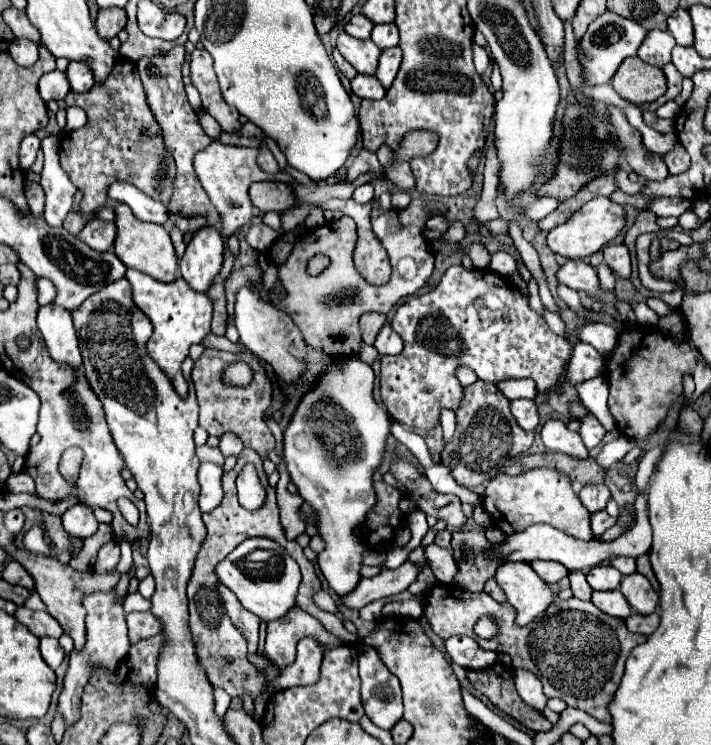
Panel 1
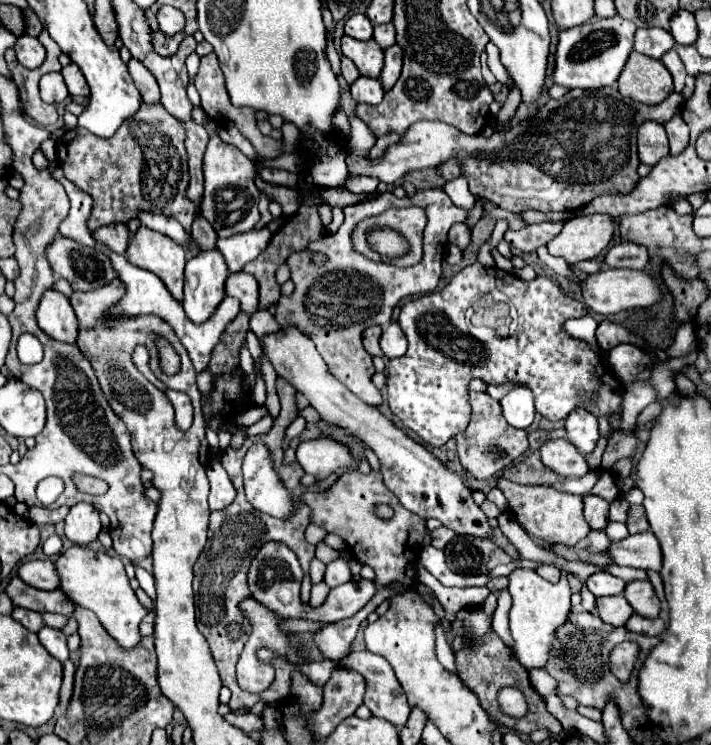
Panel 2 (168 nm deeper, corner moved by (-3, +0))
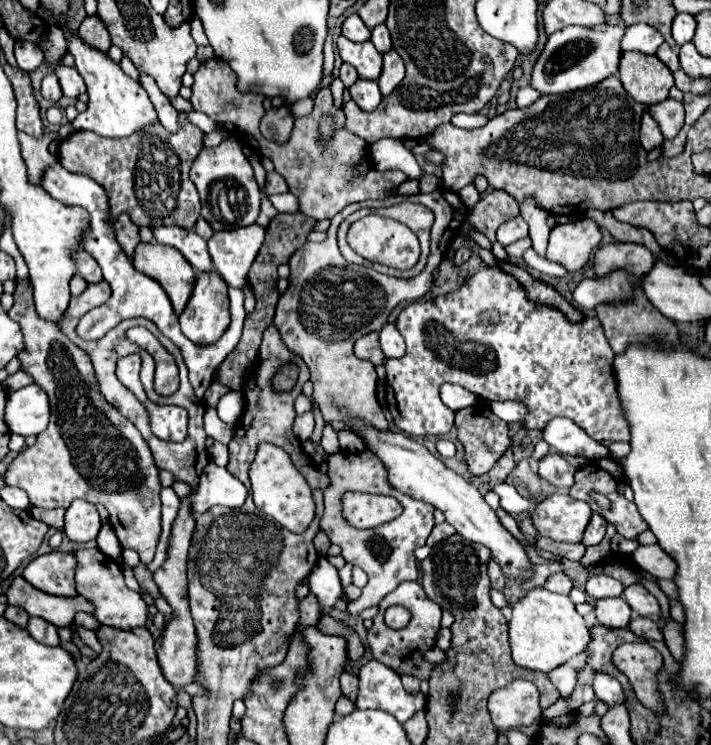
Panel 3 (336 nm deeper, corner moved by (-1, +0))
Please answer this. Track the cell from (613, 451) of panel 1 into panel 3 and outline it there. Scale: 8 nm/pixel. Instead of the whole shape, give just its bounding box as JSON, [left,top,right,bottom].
[493,482,531,514]

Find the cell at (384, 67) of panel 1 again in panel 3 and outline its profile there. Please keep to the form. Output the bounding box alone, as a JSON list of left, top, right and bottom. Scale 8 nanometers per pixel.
[379,50,405,96]

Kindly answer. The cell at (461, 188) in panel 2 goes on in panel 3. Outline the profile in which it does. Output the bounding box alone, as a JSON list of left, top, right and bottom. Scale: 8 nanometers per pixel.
[369,138,423,178]

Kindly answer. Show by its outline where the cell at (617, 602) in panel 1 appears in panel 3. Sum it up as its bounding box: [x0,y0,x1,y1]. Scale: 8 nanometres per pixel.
[595,598,631,628]

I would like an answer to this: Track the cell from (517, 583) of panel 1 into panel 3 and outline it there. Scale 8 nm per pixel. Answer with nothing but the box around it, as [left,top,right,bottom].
[509,588,591,672]

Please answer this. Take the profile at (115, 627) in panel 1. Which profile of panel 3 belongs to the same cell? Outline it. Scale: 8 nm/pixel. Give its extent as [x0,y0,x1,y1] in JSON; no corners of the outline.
[75,548,147,630]

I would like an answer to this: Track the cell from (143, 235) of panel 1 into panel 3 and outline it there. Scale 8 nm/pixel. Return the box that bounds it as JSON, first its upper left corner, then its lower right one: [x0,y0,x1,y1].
[133,242,197,314]

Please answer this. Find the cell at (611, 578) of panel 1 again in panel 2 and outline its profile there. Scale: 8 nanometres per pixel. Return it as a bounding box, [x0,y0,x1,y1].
[587,572,625,596]

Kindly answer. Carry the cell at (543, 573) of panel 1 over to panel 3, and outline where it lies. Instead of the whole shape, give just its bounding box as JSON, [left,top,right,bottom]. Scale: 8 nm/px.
[545,574,573,596]

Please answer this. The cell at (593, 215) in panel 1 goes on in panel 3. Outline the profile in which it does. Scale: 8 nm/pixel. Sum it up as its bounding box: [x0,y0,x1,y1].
[545,218,599,272]

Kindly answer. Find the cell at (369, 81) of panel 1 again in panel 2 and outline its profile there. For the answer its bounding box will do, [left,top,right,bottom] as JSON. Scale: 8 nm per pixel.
[351,76,385,104]

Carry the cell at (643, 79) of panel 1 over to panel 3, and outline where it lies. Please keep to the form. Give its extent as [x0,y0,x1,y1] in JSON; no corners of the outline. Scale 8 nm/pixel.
[619,52,673,106]

